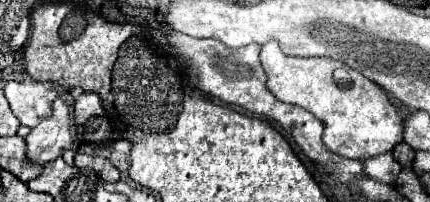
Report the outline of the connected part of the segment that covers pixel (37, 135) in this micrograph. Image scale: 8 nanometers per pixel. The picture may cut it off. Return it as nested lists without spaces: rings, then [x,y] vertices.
[[[58,96],[52,104],[52,114],[44,118],[36,128],[26,136],[28,158],[36,164],[46,164],[62,156],[62,150],[72,148],[70,136],[70,112],[66,102]]]

